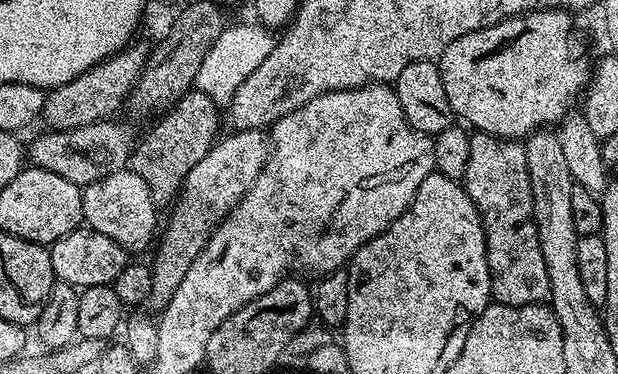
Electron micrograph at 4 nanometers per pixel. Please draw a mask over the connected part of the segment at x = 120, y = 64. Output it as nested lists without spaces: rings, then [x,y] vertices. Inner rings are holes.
[[[131,43],[119,53],[113,53],[106,61],[91,67],[88,72],[81,73],[76,79],[64,83],[60,87],[49,90],[44,99],[41,120],[46,121],[45,128],[75,129],[88,127],[97,121],[113,118],[118,108],[127,104],[129,95],[138,82],[138,77],[148,64],[148,53],[137,43]]]

